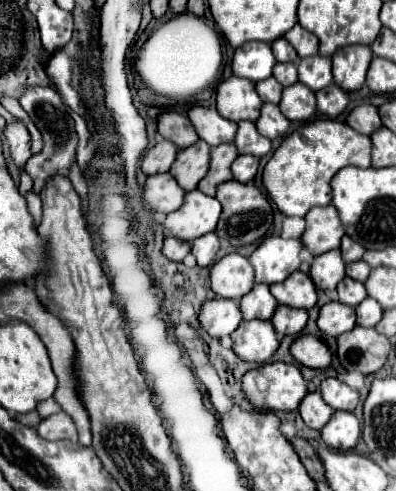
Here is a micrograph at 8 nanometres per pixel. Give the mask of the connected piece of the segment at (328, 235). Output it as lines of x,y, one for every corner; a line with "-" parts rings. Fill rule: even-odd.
333,205
313,207
305,215
305,223
307,225
301,235
301,243
315,257
339,247
339,241
345,235
345,229
343,229
343,225
337,217
337,209

